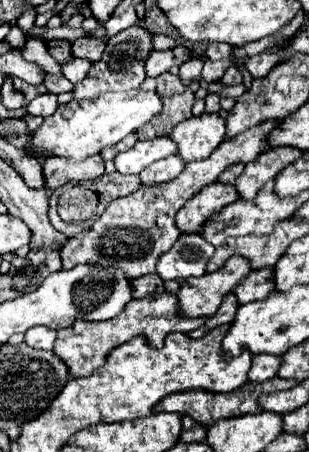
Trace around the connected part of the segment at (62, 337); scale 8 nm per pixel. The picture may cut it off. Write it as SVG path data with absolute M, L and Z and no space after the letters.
M170 292L146 296L142 300L132 300L122 314L118 314L114 320L104 322L82 322L76 320L76 324L68 328L58 330L58 338L54 342L54 354L66 364L72 378L84 378L90 376L92 370L100 368L106 362L106 356L116 346L128 342L134 336L144 336L146 342L152 348L162 348L162 340L170 332L190 332L198 326L202 326L204 318L180 318L178 316L178 300Z

